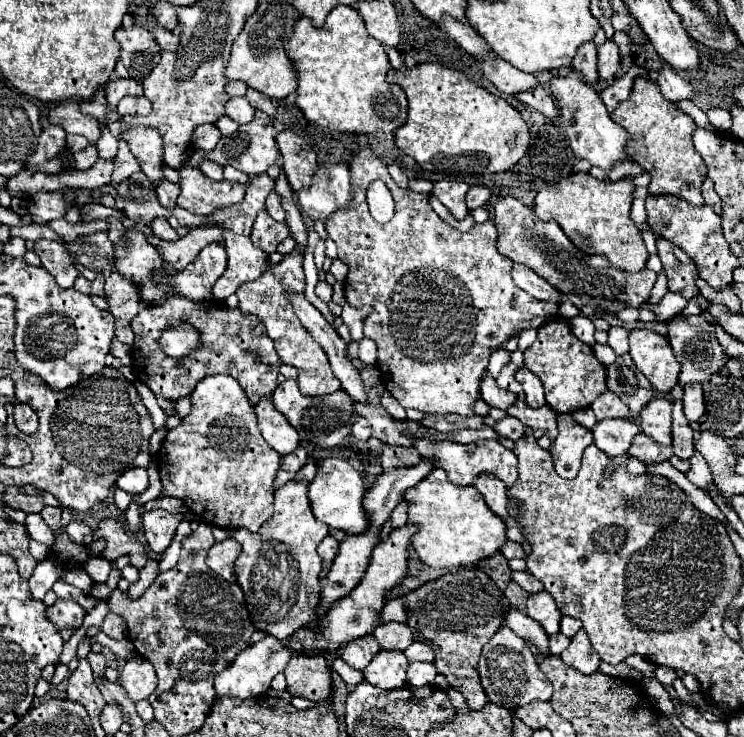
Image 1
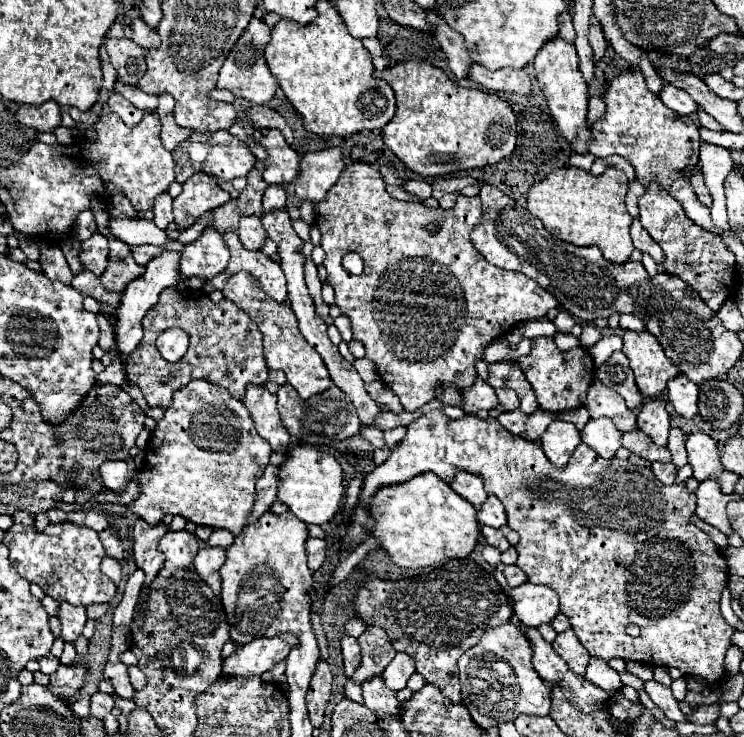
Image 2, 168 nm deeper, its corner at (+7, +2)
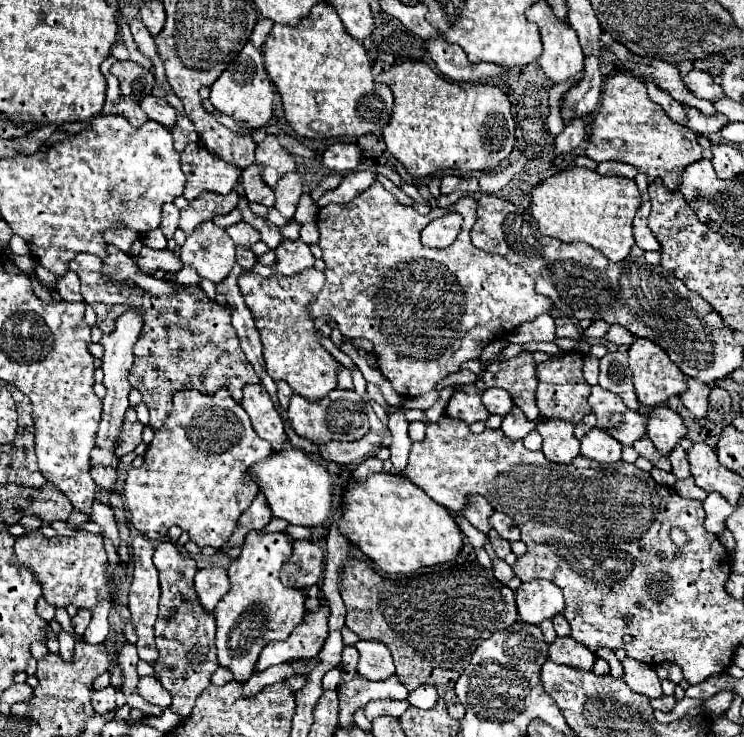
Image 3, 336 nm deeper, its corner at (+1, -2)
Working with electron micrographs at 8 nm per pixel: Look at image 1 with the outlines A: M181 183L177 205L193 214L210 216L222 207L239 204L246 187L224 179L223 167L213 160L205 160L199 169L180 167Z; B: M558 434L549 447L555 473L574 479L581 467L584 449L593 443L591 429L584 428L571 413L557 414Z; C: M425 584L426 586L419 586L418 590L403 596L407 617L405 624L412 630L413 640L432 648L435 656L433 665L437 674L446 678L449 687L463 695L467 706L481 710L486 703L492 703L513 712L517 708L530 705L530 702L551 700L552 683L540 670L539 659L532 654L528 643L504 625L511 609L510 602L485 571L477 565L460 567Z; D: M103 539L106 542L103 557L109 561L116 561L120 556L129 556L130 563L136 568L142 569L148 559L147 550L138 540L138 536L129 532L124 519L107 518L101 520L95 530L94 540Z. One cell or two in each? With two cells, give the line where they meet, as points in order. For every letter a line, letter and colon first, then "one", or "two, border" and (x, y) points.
A: two, border (198, 169), (212, 179), (223, 179)
B: one
C: two, border (503, 625), (483, 645), (477, 659), (478, 681), (487, 702)
D: one

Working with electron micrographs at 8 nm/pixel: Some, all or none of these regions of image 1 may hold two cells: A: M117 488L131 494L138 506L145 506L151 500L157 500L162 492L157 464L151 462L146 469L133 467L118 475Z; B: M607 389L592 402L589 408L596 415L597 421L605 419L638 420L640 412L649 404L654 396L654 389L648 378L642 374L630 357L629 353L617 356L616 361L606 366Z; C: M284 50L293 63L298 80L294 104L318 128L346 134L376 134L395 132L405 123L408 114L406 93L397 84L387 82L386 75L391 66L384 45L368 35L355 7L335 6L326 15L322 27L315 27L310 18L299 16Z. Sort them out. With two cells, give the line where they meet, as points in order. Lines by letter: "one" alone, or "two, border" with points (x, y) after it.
A: two, border (146, 469), (147, 485), (139, 494), (132, 496)
B: two, border (606, 389), (611, 390), (625, 404), (634, 419)
C: one

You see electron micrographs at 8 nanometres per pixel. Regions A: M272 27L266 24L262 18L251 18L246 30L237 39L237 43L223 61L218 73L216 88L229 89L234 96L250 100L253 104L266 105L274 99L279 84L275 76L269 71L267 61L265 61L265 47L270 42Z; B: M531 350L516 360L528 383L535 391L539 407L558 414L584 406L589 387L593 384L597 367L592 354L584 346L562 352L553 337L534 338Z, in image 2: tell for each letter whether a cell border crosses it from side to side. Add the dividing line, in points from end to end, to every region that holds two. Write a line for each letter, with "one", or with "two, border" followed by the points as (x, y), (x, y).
A: one
B: one

